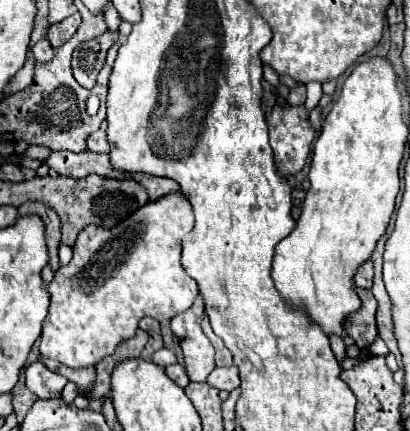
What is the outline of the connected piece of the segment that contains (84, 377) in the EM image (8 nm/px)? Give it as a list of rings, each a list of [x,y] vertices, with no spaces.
[[[40,357],[40,361],[44,361],[52,371],[64,375],[68,381],[74,381],[82,393],[88,391],[88,389],[92,387],[92,383],[94,383],[94,377],[96,377],[94,367],[70,369],[70,367],[66,367],[66,365],[62,365],[62,363],[58,363],[58,361],[52,361],[52,359],[46,359],[46,357]]]

